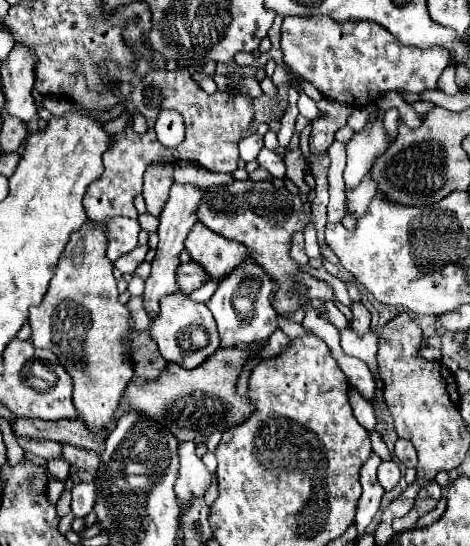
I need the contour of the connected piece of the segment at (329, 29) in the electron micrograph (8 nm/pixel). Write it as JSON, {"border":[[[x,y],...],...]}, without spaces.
{"border":[[[289,16],[283,18],[281,26],[281,52],[285,64],[303,80],[311,82],[325,98],[337,100],[347,106],[367,106],[373,104],[381,94],[395,90],[395,92],[423,92],[423,90],[433,90],[437,86],[437,78],[441,76],[443,68],[451,60],[451,54],[441,48],[427,48],[427,50],[417,50],[417,48],[405,48],[403,44],[397,44],[397,38],[379,24],[365,22],[365,20],[355,20],[355,22],[345,22],[337,24],[327,16],[311,16],[311,18],[297,18]]]}

